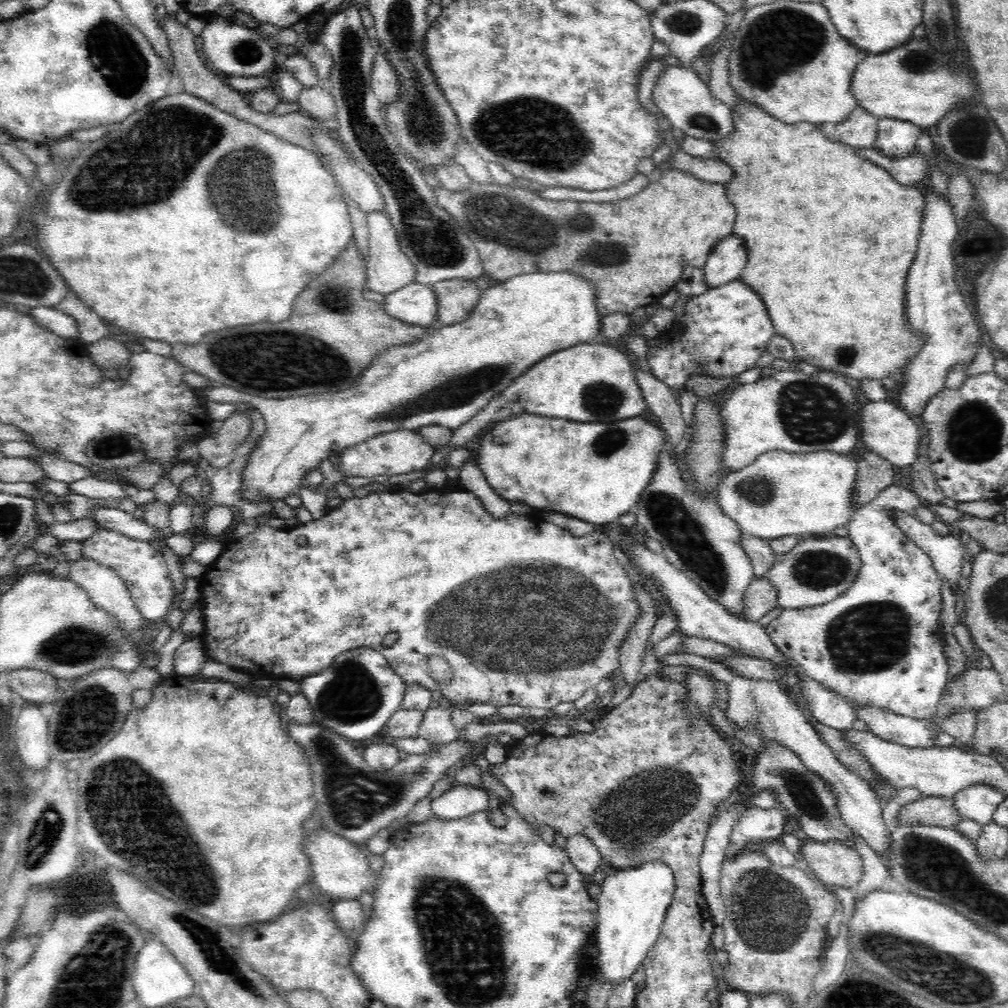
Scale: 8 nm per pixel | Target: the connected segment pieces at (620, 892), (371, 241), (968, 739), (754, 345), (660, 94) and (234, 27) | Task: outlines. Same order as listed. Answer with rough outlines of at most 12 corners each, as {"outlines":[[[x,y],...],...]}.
{"outlines":[[[662,861],[600,885],[591,978],[617,986],[655,945],[674,898]],[[385,210],[367,214],[366,288],[384,296],[416,278]],[[958,710],[938,729],[969,748],[976,732],[978,710]],[[738,278],[691,297],[647,362],[677,392],[690,376],[756,366],[776,334]],[[668,66],[652,90],[672,128],[730,138],[731,107],[691,68]],[[205,17],[210,69],[230,77],[269,74],[268,38],[232,17]]]}

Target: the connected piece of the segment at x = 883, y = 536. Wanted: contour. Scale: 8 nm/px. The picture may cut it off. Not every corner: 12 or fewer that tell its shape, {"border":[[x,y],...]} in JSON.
{"border":[[904,482],[846,527],[826,604],[765,630],[851,704],[930,719],[949,680],[941,578],[894,525]]}

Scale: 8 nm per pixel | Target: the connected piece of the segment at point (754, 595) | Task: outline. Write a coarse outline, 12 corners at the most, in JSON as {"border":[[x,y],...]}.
{"border":[[763,577],[746,588],[744,619],[758,622],[777,606],[777,590]]}

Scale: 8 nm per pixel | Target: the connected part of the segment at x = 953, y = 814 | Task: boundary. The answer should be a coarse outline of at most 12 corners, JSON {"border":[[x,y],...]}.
{"border":[[953,797],[902,804],[894,823],[954,828],[964,818]]}

